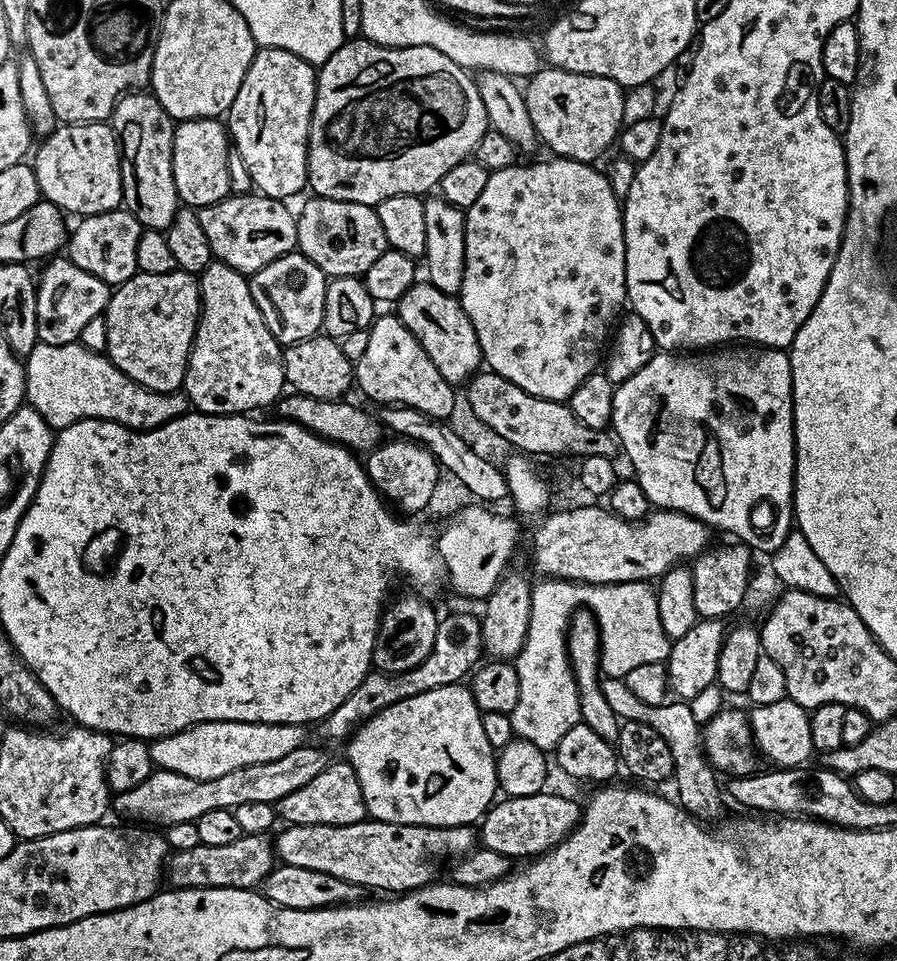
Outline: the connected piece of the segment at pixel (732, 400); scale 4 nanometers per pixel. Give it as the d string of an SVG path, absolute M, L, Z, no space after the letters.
M724 346L719 350L704 350L699 354L677 354L672 350L657 351L649 361L632 377L626 378L621 384L616 385L616 393L614 394L614 410L612 411L611 431L620 442L623 455L628 455L628 460L632 463L634 478L642 486L642 490L649 496L651 503L657 509L667 510L669 512L681 512L684 516L693 516L695 520L700 520L707 524L709 529L716 530L721 528L724 532L729 532L729 537L735 538L741 544L747 544L749 548L757 553L765 552L771 554L777 552L782 546L782 542L786 542L786 538L794 530L794 485L796 482L796 425L792 422L792 358L787 351L779 348L765 348L763 346Z

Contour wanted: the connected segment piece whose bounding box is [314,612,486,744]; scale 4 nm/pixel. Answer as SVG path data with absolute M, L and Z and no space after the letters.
M468 612L450 613L448 617L440 620L438 634L434 634L434 648L430 650L430 654L426 654L426 662L414 666L414 670L406 670L393 676L386 672L369 670L366 678L362 678L362 682L354 686L354 694L350 694L350 698L346 698L346 702L342 702L338 710L334 710L315 725L317 738L328 744L336 744L339 740L347 741L353 730L374 714L386 710L386 706L394 706L394 702L402 702L402 698L410 698L438 686L461 683L481 663L480 655L484 652L484 643L486 637L477 617L475 620Z

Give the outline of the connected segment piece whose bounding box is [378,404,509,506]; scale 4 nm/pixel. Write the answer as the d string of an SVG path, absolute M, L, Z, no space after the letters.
M386 404L379 409L378 419L385 429L388 428L393 437L414 440L417 444L423 444L434 454L434 458L440 463L441 469L448 472L473 496L473 501L483 502L488 506L496 506L499 500L509 499L508 483L504 477L503 467L499 463L491 464L484 456L479 456L454 429L451 423L433 420L431 416L416 412L413 408L401 404Z

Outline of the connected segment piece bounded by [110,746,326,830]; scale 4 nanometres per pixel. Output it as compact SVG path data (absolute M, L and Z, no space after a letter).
M305 746L290 750L290 754L285 754L274 762L254 762L254 766L238 766L238 770L222 774L222 778L186 778L186 774L174 774L162 768L152 771L150 778L134 786L134 790L115 793L111 797L110 808L124 819L121 821L135 822L140 826L159 826L167 830L178 822L195 822L209 810L234 810L243 804L279 805L280 800L286 798L286 794L294 794L294 790L302 790L302 786L306 786L310 778L318 778L320 769L325 764L326 759L324 760L318 749Z

